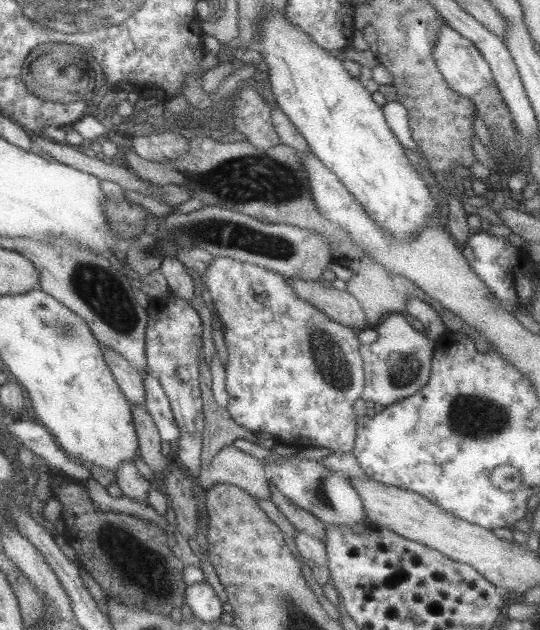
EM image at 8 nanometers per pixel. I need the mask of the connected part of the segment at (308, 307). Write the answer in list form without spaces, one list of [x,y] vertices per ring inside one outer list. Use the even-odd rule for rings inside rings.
[[[214,256],[210,260],[210,266],[206,268],[202,280],[208,288],[212,306],[218,314],[218,321],[223,332],[223,341],[228,352],[224,370],[225,391],[228,395],[226,407],[231,419],[238,426],[255,434],[268,432],[277,444],[284,444],[300,450],[301,448],[312,448],[314,446],[329,448],[333,451],[350,452],[353,449],[356,421],[358,420],[352,404],[355,400],[358,400],[364,386],[364,371],[362,371],[359,343],[356,338],[357,331],[328,318],[324,312],[314,308],[310,302],[304,302],[302,298],[298,298],[292,290],[290,278],[285,278],[282,274],[274,272],[274,270],[266,270],[266,268],[260,268],[260,266],[250,264],[250,262],[234,260],[234,258],[228,258],[228,256]]]

